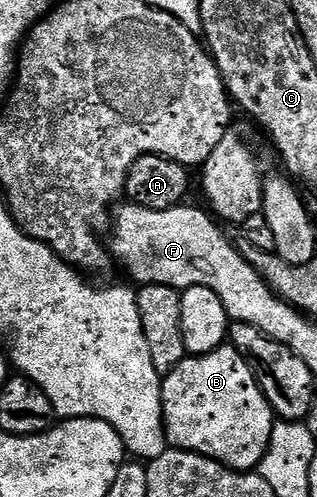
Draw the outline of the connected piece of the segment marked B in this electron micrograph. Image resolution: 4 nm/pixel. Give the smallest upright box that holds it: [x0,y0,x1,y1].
[160,346,274,473]

